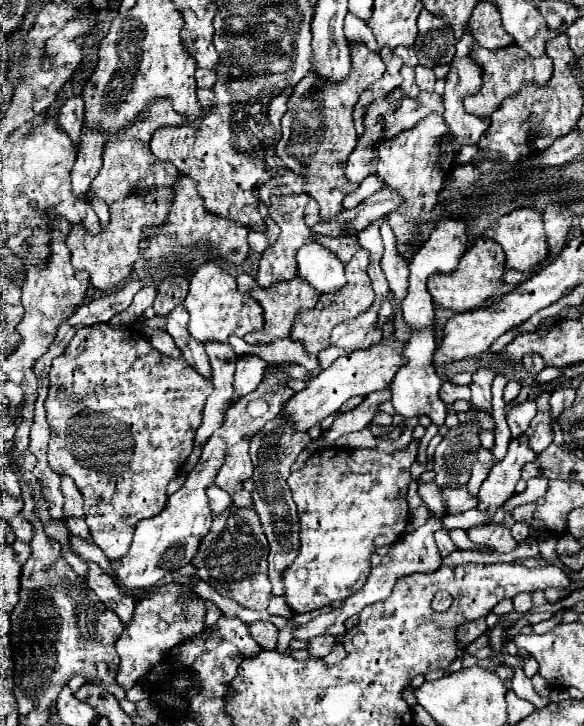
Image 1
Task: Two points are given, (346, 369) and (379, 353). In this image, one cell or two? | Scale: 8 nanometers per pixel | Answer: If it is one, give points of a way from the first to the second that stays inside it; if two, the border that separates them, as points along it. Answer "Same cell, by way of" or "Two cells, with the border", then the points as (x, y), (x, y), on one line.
Same cell, by way of (362, 361)

